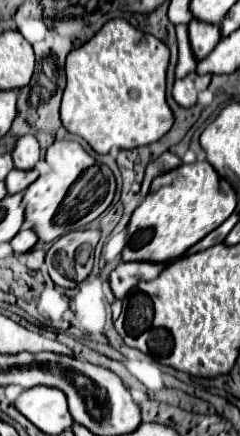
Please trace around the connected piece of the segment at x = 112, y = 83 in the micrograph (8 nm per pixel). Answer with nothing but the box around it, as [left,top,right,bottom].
[62,18,174,154]

